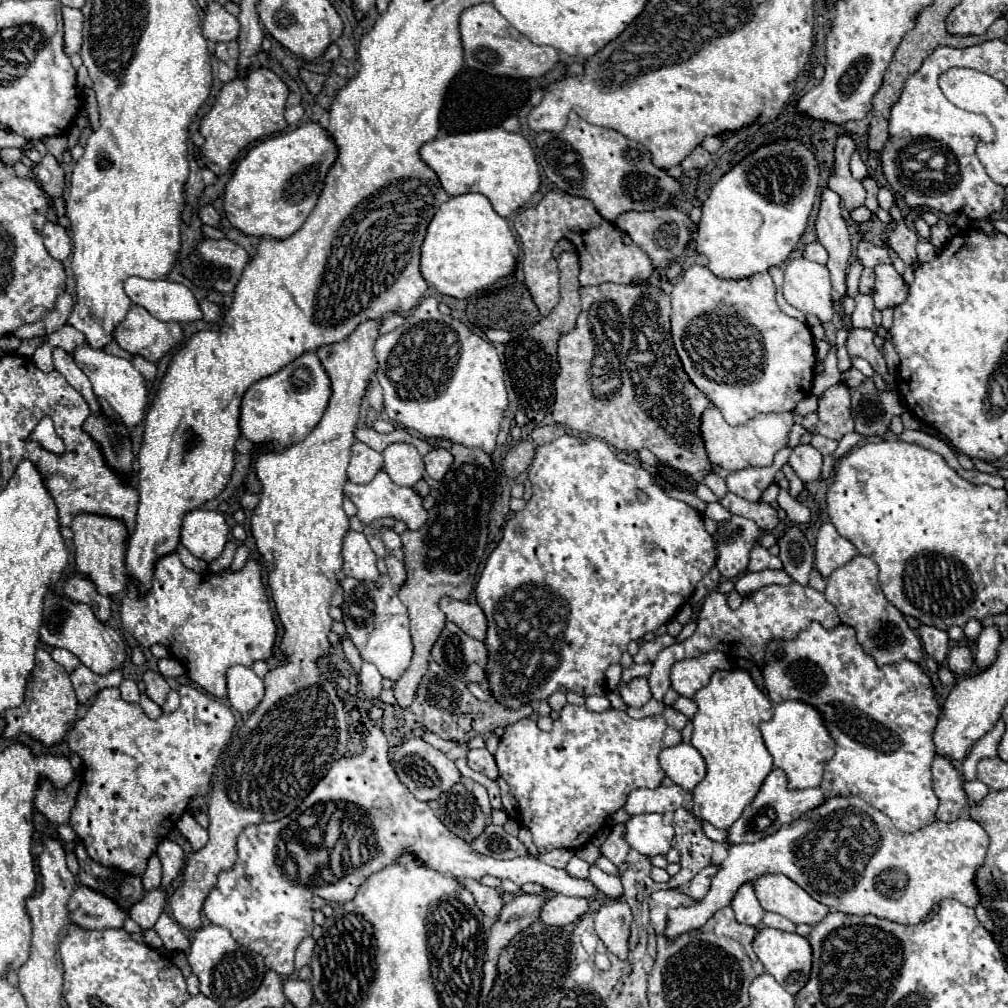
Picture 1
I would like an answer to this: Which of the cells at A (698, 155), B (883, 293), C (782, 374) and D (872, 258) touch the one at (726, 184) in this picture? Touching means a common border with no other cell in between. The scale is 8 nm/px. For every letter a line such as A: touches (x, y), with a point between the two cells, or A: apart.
A: apart
B: apart
C: touches (731, 279)
D: apart

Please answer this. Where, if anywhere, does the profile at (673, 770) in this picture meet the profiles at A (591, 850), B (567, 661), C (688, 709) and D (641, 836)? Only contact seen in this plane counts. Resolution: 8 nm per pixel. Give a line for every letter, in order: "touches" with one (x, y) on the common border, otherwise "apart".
A: apart
B: apart
C: apart
D: apart

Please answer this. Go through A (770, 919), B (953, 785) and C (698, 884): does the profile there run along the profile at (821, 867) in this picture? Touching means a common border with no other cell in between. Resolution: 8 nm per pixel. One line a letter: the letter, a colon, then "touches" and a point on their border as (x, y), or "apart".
A: apart
B: touches (949, 821)
C: touches (709, 887)

